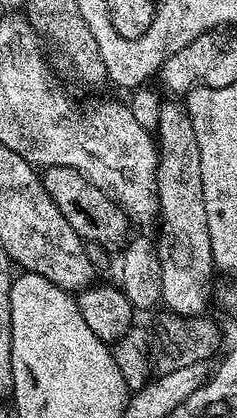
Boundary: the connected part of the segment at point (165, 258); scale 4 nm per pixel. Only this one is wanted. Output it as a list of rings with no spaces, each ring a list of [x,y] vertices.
[[[175,100],[160,109],[160,122],[155,132],[158,134],[158,156],[156,159],[156,204],[160,213],[160,234],[154,237],[156,254],[162,267],[163,308],[179,317],[199,317],[214,297],[211,285],[214,266],[212,248],[206,223],[206,211],[197,200],[199,188],[195,172],[196,145],[193,144],[194,127],[183,104],[175,105]]]

